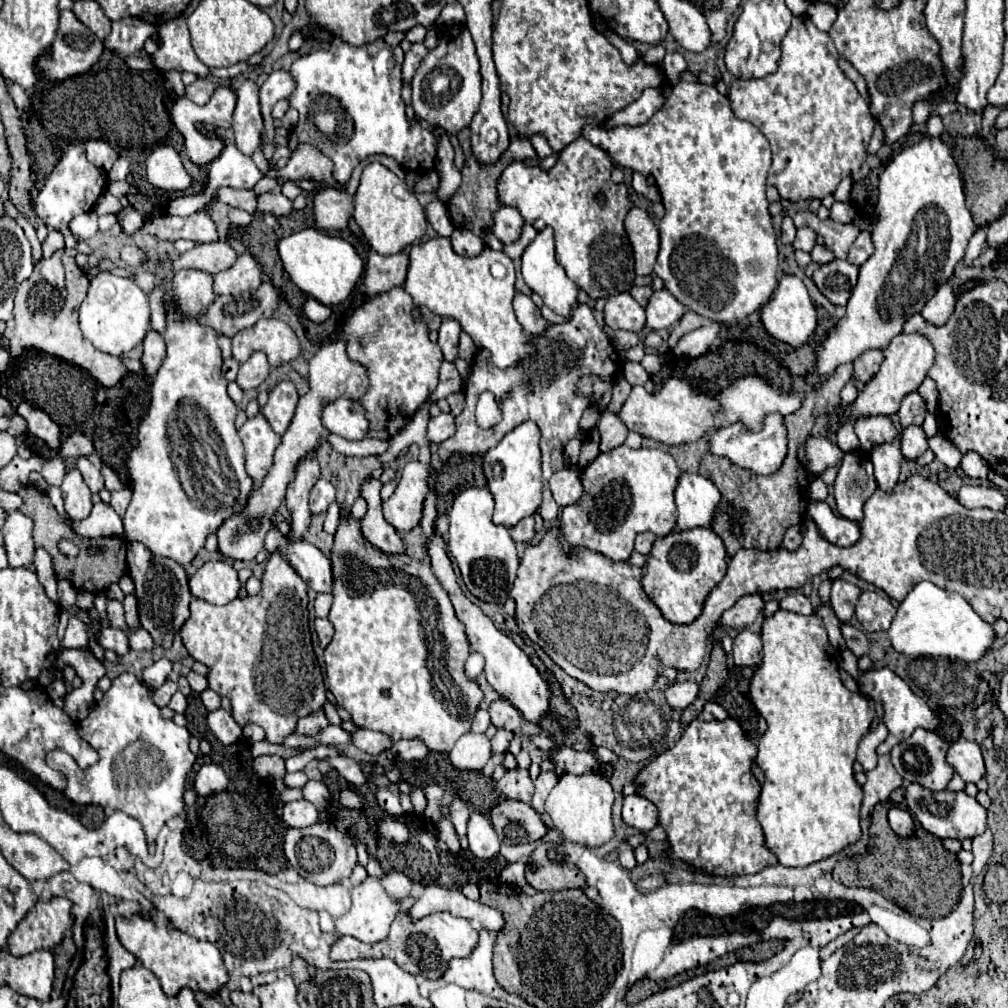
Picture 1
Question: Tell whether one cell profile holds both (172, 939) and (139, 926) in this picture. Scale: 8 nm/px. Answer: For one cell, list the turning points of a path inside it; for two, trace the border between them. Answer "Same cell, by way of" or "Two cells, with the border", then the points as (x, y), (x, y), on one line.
Same cell, by way of (156, 938)

